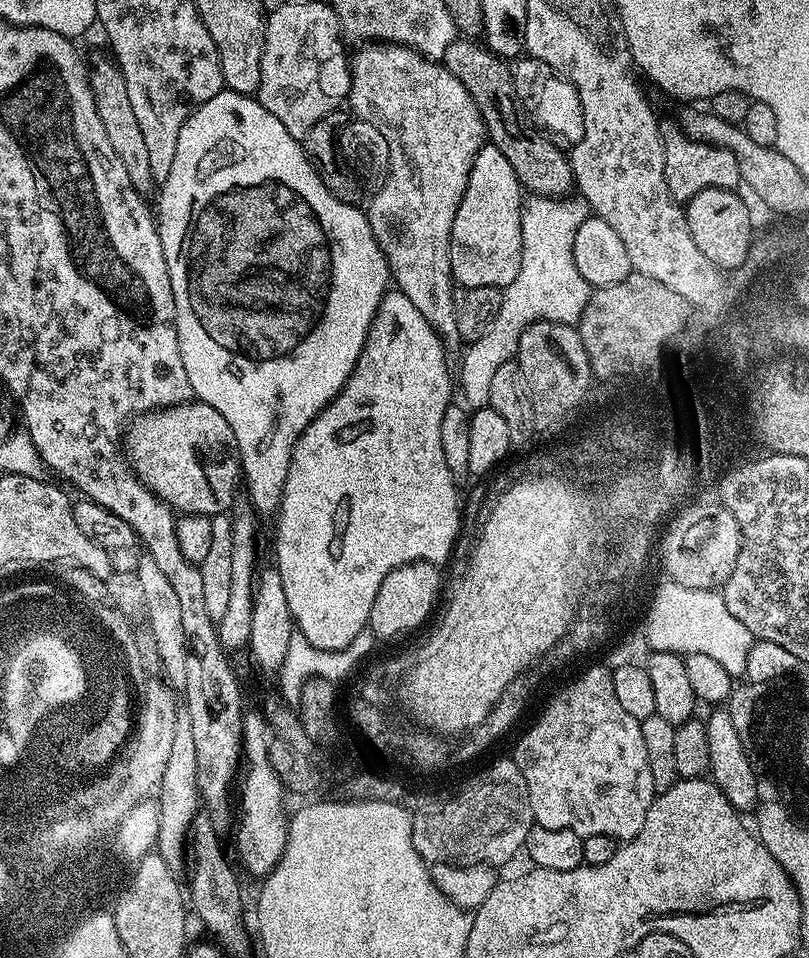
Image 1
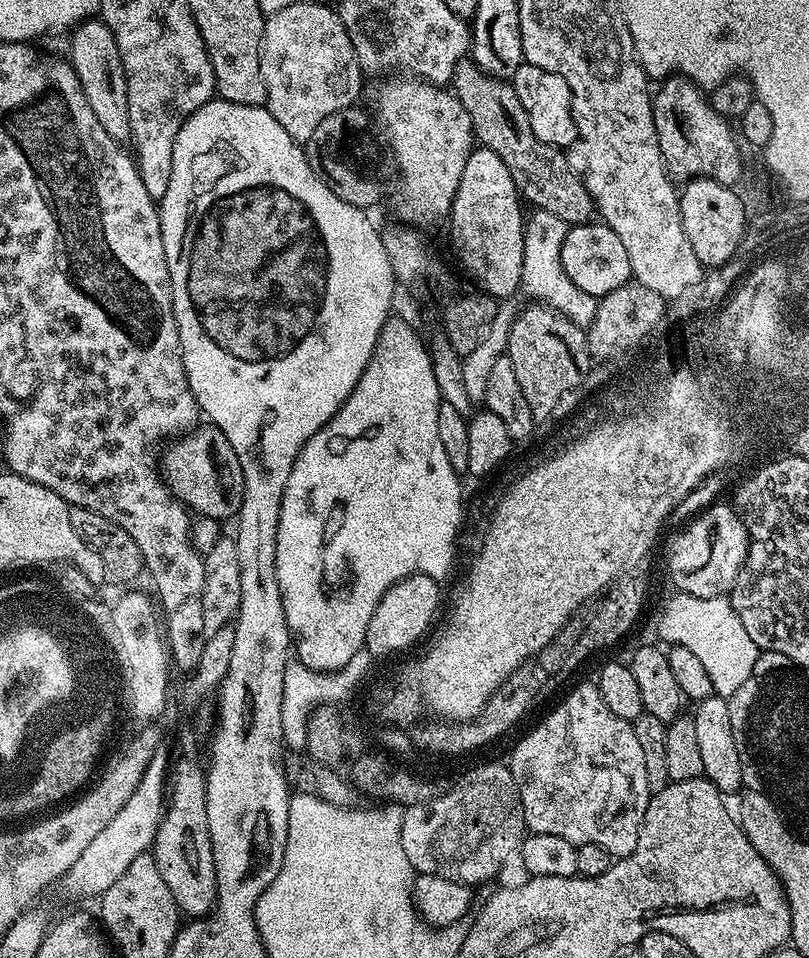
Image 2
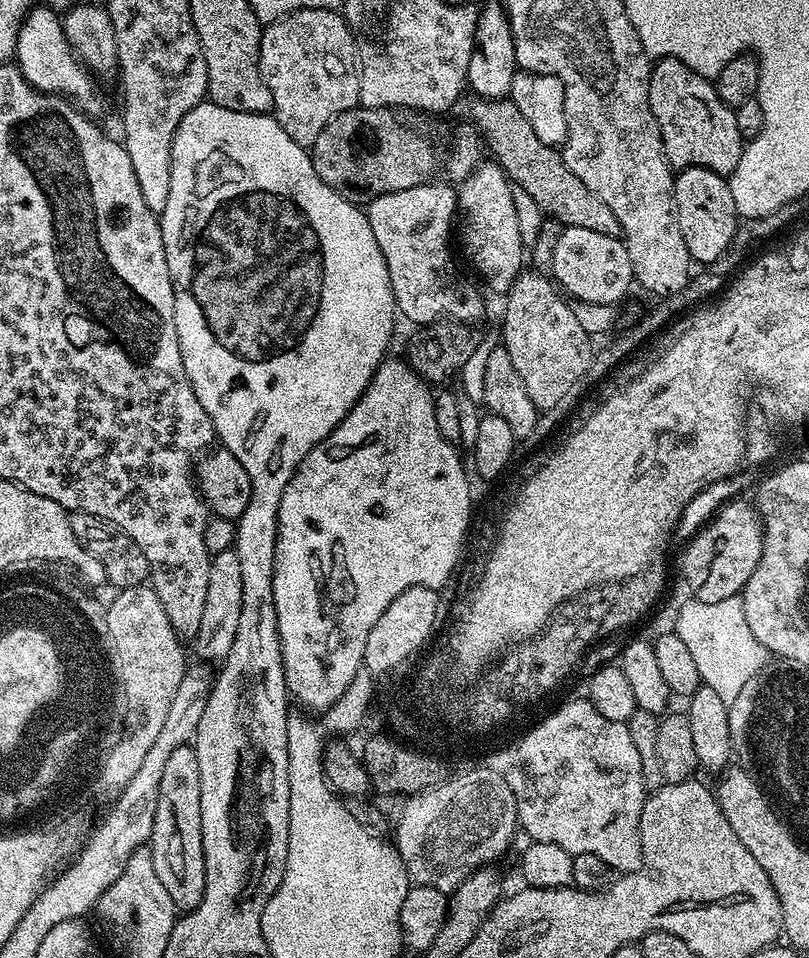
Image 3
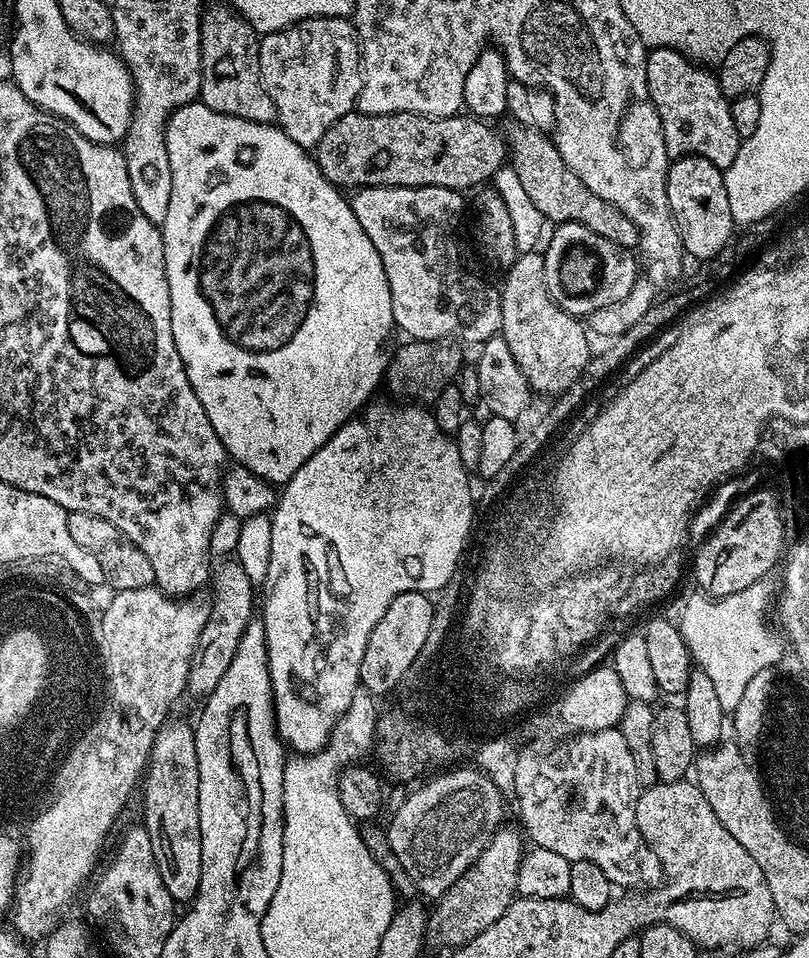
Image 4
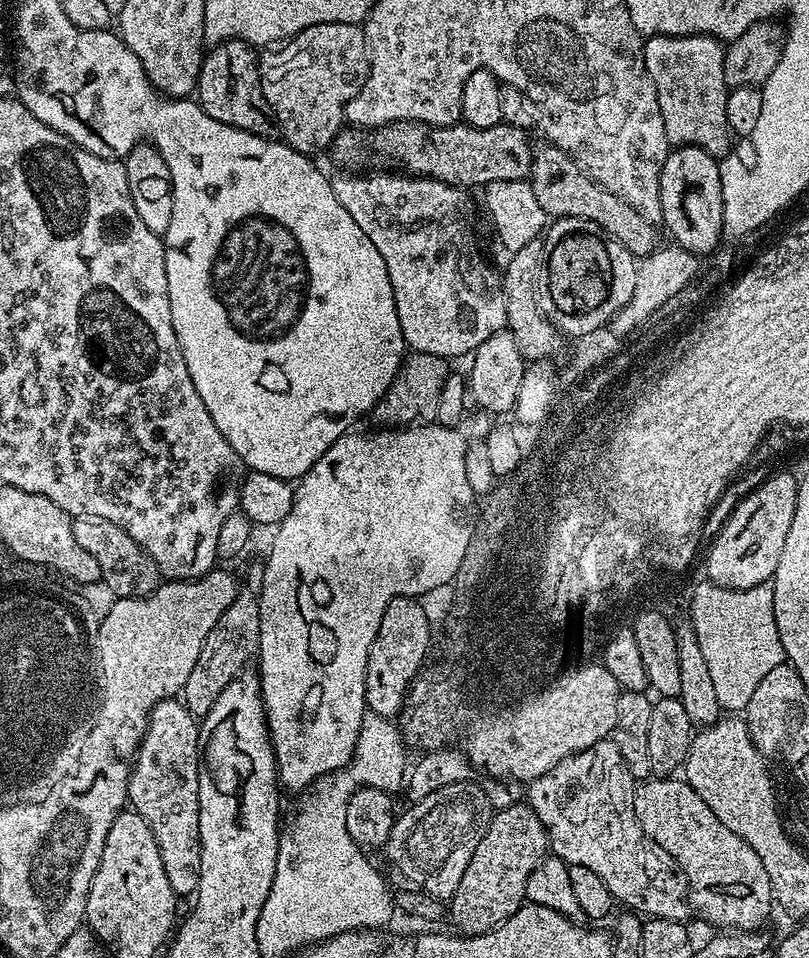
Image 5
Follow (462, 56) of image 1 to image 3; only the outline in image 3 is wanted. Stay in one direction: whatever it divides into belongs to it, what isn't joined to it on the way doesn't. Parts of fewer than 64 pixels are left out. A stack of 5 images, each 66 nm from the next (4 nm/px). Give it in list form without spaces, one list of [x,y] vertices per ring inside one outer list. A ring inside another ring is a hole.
[[[511,98],[489,100],[477,105],[470,120],[480,133],[491,159],[499,164],[513,185],[522,187],[534,198],[545,217],[553,216],[560,226],[598,230],[598,234],[607,236],[621,235],[620,223],[614,214],[610,214],[610,206],[606,206],[598,194],[590,194],[586,185],[574,178],[563,155],[553,145],[542,143],[538,134],[534,134],[534,126],[526,122],[526,114],[518,110]]]

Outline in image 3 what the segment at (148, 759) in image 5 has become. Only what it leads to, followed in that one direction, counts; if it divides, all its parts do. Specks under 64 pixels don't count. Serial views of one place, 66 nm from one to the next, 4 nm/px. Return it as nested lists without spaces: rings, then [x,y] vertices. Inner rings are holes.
[[[195,747],[178,748],[166,761],[166,770],[162,770],[162,782],[158,785],[158,806],[154,809],[154,830],[150,847],[154,874],[158,874],[158,882],[162,882],[166,894],[170,894],[170,902],[174,902],[174,906],[181,913],[190,912],[199,906],[204,897],[206,866],[202,850],[202,778],[198,774]]]

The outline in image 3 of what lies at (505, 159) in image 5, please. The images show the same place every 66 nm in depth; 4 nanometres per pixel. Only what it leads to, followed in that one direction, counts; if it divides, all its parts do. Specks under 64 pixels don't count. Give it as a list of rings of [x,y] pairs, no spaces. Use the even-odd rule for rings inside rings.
[[[359,106],[338,114],[318,134],[318,138],[312,143],[310,155],[312,165],[330,186],[338,194],[342,194],[357,206],[367,205],[368,201],[382,194],[390,194],[398,190],[410,190],[419,184],[427,184],[440,171],[445,168],[448,171],[447,179],[452,182],[465,180],[471,172],[479,166],[486,156],[486,145],[479,132],[471,123],[460,124],[451,132],[444,124],[420,124],[417,128],[407,128],[396,121],[397,113],[390,108],[361,108]]]

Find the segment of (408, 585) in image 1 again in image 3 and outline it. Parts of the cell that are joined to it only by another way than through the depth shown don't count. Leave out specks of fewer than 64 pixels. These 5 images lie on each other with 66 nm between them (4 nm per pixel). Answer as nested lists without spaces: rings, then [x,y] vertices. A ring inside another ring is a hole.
[[[414,586],[410,590],[402,590],[390,606],[374,622],[374,630],[370,630],[370,638],[366,638],[363,667],[373,674],[395,673],[405,661],[411,659],[428,640],[429,624],[434,619],[437,609],[442,604],[441,593],[435,588]]]

